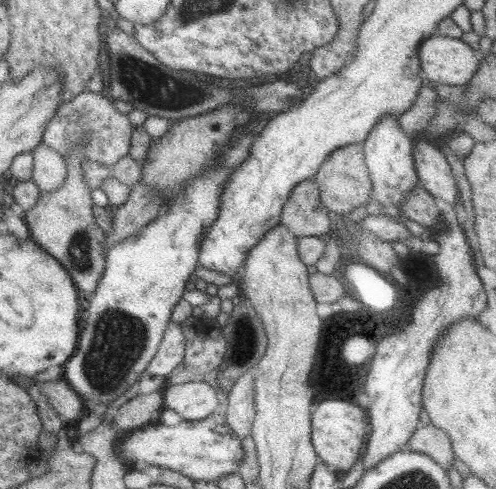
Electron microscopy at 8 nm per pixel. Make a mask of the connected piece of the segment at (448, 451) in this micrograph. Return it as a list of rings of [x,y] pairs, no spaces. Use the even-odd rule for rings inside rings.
[[[432,422],[428,426],[418,426],[414,430],[407,448],[414,452],[430,455],[445,471],[454,464],[454,451],[447,432],[434,426]]]

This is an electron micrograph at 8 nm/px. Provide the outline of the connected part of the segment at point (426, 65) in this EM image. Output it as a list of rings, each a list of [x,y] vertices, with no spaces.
[[[433,34],[419,48],[421,71],[425,79],[463,86],[476,75],[480,67],[479,52],[458,38]]]

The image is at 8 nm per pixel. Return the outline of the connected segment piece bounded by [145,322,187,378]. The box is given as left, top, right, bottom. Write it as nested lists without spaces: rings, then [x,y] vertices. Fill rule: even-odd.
[[[169,322],[159,350],[145,370],[147,376],[168,377],[178,367],[186,355],[187,338],[182,332],[181,324]]]

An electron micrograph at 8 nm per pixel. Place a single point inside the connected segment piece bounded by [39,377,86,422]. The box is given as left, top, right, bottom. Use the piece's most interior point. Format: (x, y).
(68, 403)

